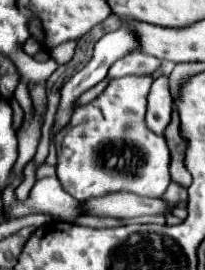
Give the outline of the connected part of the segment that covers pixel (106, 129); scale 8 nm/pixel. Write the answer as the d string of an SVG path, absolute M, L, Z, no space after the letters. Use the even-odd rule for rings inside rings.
M121 77L113 79L107 89L93 99L91 103L77 107L71 121L57 133L55 147L57 147L57 177L63 189L79 199L89 201L93 197L103 197L105 193L137 193L141 197L163 197L171 183L169 175L169 147L163 135L153 133L145 125L145 111L147 111L147 95L153 79L151 77Z

